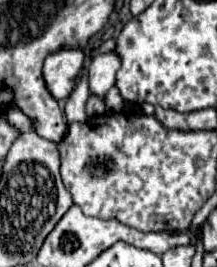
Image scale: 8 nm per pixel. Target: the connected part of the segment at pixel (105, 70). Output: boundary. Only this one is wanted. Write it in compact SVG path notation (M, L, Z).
M115 50L95 56L87 68L91 92L97 96L107 94L107 90L115 84L115 74L117 74L119 66L121 66L121 58Z

